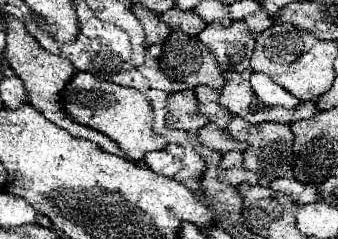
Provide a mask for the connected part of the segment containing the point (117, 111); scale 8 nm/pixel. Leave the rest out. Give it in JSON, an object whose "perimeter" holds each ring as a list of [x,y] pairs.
{"perimeter":[[[76,72],[76,76],[70,80],[70,84],[62,92],[62,104],[64,104],[64,110],[76,122],[110,136],[126,152],[126,156],[134,160],[142,160],[146,152],[162,150],[168,144],[164,136],[152,130],[152,118],[154,118],[152,106],[146,94],[140,90],[98,80],[88,72]]]}

